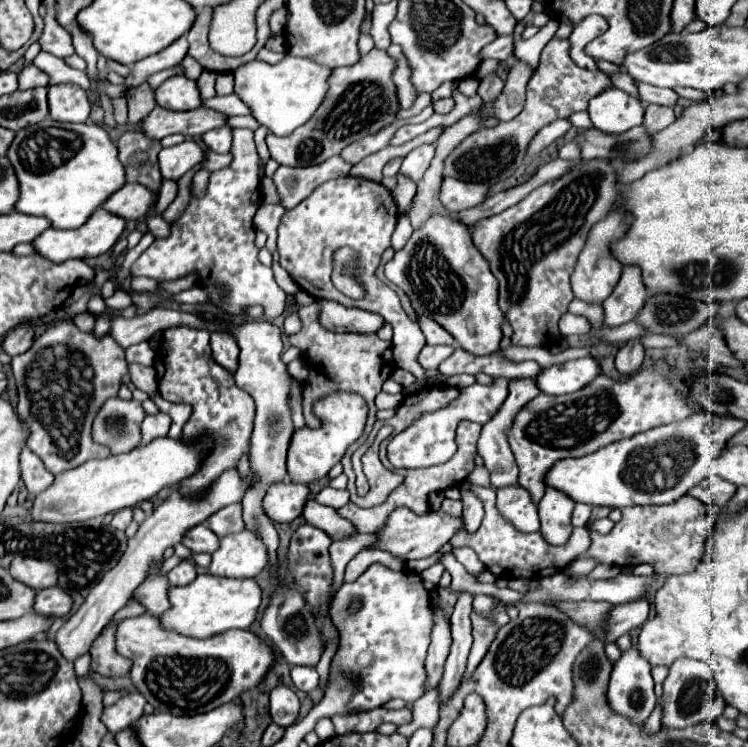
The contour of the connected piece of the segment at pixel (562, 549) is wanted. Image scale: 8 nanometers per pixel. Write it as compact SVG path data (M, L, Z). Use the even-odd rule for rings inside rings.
M469 483L470 490L481 494L481 500L485 504L485 518L479 526L477 532L469 534L469 532L459 532L451 538L453 546L469 546L477 552L479 560L485 564L485 568L489 572L493 572L497 578L545 578L561 572L571 560L575 560L581 552L585 552L591 544L589 538L589 530L585 526L581 528L573 528L571 538L567 540L567 544L563 546L553 546L547 544L547 540L541 536L541 532L517 532L513 528L513 524L509 524L509 520L505 520L495 506L495 490Z

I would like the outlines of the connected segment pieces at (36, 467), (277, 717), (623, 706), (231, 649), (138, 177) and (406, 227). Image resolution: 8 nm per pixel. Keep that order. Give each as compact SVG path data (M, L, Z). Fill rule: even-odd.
M23 448L23 452L21 452L21 474L23 474L21 478L31 494L43 492L55 480L55 476L49 470L45 470L41 460L29 448Z
M277 686L271 690L271 716L275 724L281 724L283 728L295 724L299 716L299 706L299 698L291 688Z
M635 644L613 664L607 698L615 712L635 722L645 722L653 712L657 698L653 692L651 664L635 650Z
M141 614L137 618L127 618L127 620L119 622L117 652L121 652L125 658L133 660L133 668L131 668L129 676L131 676L133 684L137 686L137 690L145 696L145 700L149 704L153 704L155 710L173 712L173 716L209 712L217 706L237 700L245 690L259 686L275 662L273 648L263 638L259 638L257 634L253 634L249 630L229 630L221 636L197 640L197 638L181 636L179 632L169 632L169 630L161 628L159 618L149 616L149 614Z
M141 130L125 132L119 142L119 158L127 172L127 182L139 182L157 190L161 186L161 174L157 164L157 154L161 144Z
M400 216L391 237L392 247L396 252L402 249L403 246L407 243L412 232L413 228L409 219L405 216Z

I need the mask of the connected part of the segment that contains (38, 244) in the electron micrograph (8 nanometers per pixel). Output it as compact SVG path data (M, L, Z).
M97 208L97 212L93 212L93 216L89 218L89 222L85 222L81 228L77 228L77 230L49 228L33 242L33 246L37 248L37 254L41 254L53 262L63 262L67 258L95 258L95 256L109 252L125 228L127 228L125 218L119 218L113 212Z

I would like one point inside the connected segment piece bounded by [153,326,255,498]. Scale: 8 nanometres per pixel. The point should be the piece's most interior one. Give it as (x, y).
(186, 374)

